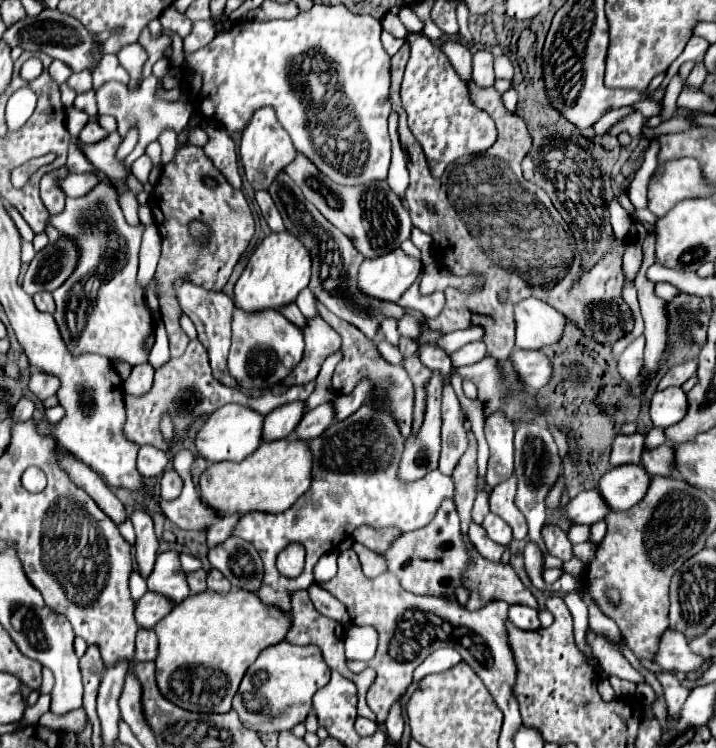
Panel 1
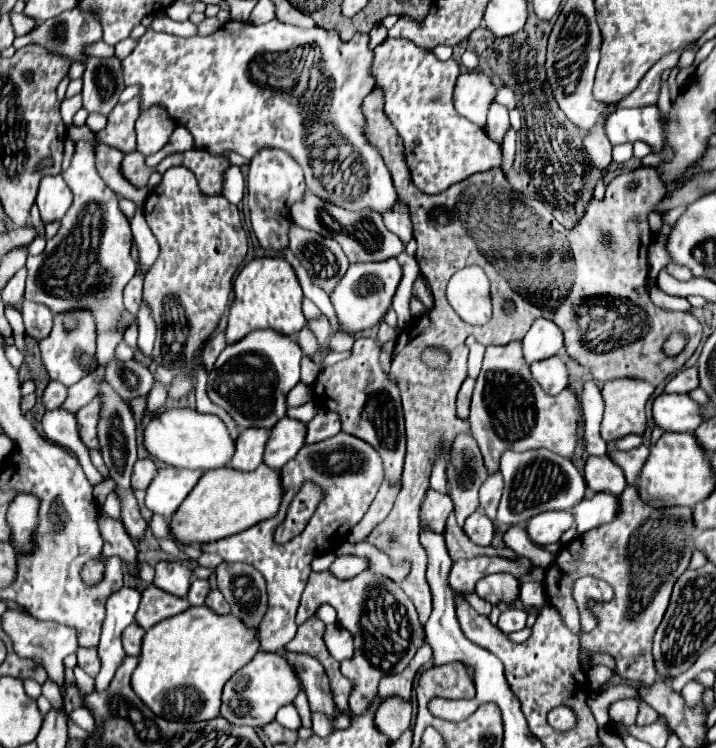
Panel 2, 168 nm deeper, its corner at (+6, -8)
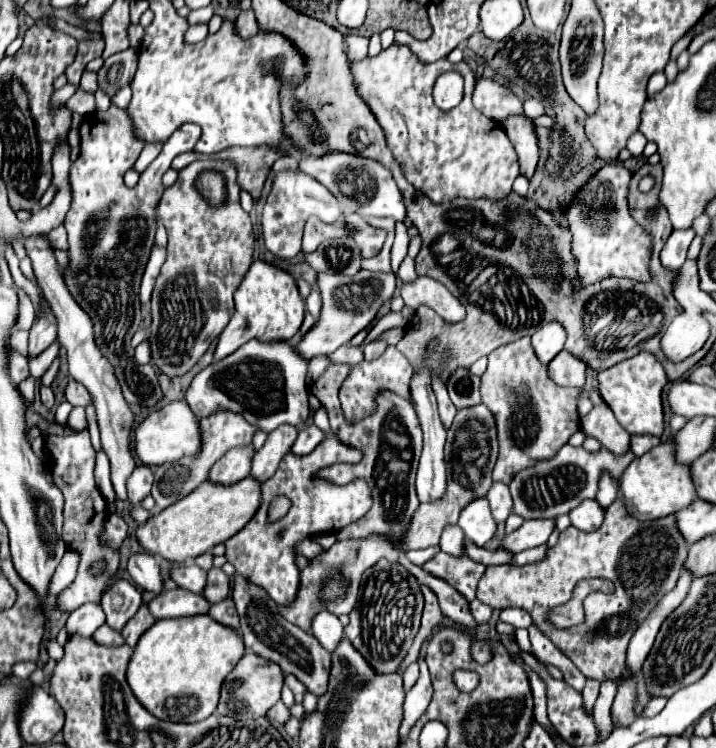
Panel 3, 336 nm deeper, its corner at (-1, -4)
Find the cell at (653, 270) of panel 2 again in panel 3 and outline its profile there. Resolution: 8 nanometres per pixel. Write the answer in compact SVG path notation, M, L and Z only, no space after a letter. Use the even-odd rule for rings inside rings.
M673 230L669 240L665 242L665 248L661 250L661 264L671 270L679 270L687 258L687 248L691 240L695 238L695 230Z

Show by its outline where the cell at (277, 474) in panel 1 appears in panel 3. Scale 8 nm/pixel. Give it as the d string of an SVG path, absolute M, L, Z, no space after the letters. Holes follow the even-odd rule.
M245 478L231 486L203 482L199 488L195 488L195 492L191 492L191 496L179 500L179 504L171 504L171 508L155 512L145 524L137 528L135 536L147 554L183 564L185 560L197 558L237 534L257 512L259 502L261 488L253 478Z

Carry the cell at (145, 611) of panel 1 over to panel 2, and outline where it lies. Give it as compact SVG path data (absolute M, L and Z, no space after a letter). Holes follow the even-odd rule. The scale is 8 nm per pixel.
M148 586L142 592L142 602L140 602L140 608L136 612L136 624L140 624L140 628L148 630L154 624L162 622L164 618L170 618L170 616L184 612L188 606L190 604L186 598L176 598L168 592L158 590L156 586Z

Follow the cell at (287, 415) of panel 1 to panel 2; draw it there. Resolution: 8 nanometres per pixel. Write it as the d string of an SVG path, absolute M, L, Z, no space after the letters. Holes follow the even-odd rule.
M250 428L240 432L236 440L236 454L230 460L230 466L238 470L254 470L262 462L268 436L270 436L270 430L264 430L264 428Z

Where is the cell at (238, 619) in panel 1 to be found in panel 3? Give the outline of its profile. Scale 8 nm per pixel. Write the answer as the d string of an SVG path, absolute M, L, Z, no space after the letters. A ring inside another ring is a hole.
M191 616L191 618L167 618L157 620L137 642L127 668L127 684L131 686L135 698L143 708L147 708L155 718L169 722L201 722L211 716L219 702L219 688L225 676L245 654L245 644L241 634L231 628L221 626L211 616Z

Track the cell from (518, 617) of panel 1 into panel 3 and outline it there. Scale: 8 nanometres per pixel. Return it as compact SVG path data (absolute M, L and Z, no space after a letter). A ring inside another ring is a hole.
M503 608L499 618L507 624L511 624L513 628L529 628L531 626L531 616L527 610L521 608Z

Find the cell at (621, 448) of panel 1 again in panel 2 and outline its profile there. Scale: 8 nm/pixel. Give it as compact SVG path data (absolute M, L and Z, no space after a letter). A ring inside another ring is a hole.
M608 454L590 456L586 460L586 484L592 492L620 494L626 488L624 472L620 472L618 464L612 464Z

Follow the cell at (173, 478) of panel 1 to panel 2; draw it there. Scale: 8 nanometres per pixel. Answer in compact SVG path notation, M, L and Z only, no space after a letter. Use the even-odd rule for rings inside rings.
M172 466L158 470L156 478L146 490L146 508L150 508L154 514L162 514L166 520L172 520L174 512L196 486L200 476L202 472L176 472Z

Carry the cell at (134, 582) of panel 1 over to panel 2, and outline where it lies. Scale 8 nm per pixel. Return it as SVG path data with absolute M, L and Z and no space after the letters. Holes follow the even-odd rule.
M122 588L108 598L106 620L102 624L102 636L98 656L102 668L94 680L94 690L104 692L112 682L116 668L120 668L126 652L122 648L122 632L134 622L134 614L140 604L140 592L136 588Z

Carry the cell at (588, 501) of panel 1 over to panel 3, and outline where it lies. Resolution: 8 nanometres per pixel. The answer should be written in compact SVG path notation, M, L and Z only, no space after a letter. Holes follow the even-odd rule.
M529 520L529 522L523 522L521 528L517 528L515 532L507 534L501 540L501 548L511 552L511 554L519 554L523 550L543 546L543 544L547 544L549 534L553 532L553 528L555 528L553 520Z

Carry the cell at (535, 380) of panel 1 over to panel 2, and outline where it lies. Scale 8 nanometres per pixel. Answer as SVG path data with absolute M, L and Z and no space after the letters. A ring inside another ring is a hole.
M552 356L552 358L546 358L542 362L530 364L530 372L532 372L532 378L548 394L560 394L568 384L566 364L558 356Z

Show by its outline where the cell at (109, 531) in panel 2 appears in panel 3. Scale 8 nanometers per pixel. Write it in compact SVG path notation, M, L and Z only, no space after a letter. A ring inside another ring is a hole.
M139 552L135 556L129 558L129 574L133 578L133 582L137 586L141 586L147 592L159 594L163 592L163 578L161 578L161 570L157 560L147 554L147 552Z

